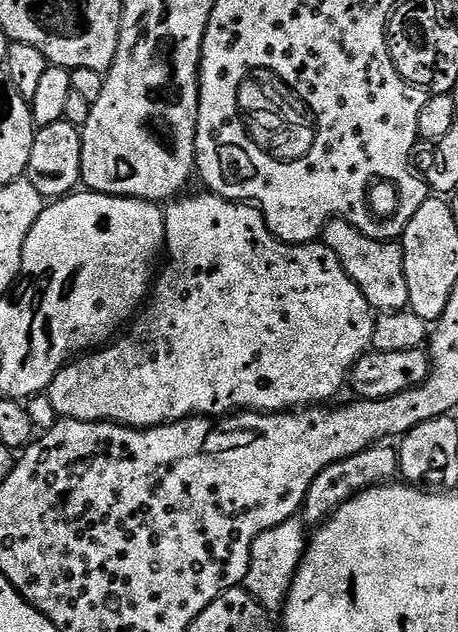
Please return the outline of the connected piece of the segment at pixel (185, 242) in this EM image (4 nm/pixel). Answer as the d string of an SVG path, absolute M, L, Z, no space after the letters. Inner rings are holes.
M206 194L207 196L187 195L180 195L166 205L163 213L165 238L167 239L165 263L149 293L149 303L138 313L137 319L130 325L131 333L128 336L120 335L118 339L108 343L102 350L80 355L64 364L63 369L53 378L53 382L47 388L45 394L49 398L49 402L53 402L56 417L65 420L126 424L128 428L156 428L162 424L172 424L175 420L184 420L194 415L218 418L240 410L285 412L308 406L323 406L334 401L331 399L342 390L343 384L345 388L351 368L371 348L376 313L373 311L371 303L365 298L365 294L361 294L361 290L352 282L349 274L345 274L345 270L332 248L328 248L322 242L310 244L281 242L269 230L263 213L259 211L258 207L226 200L225 197L214 194Z

